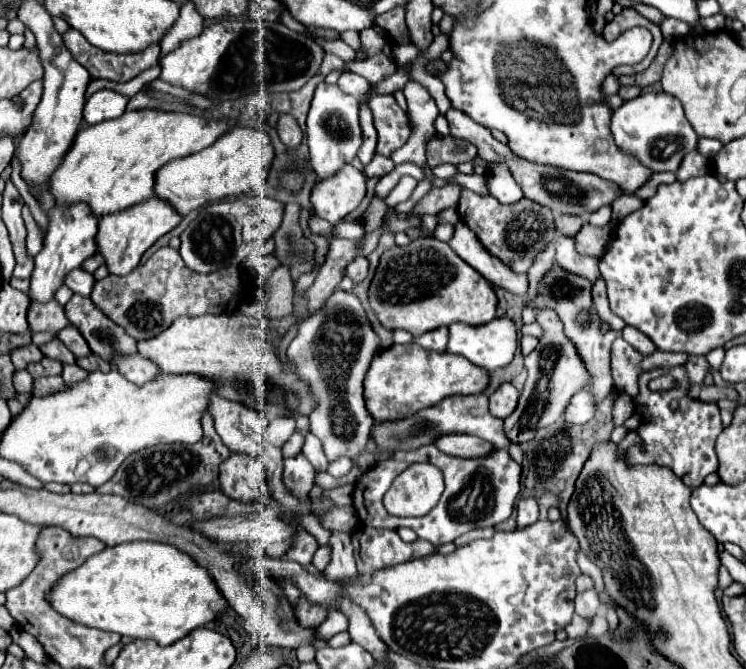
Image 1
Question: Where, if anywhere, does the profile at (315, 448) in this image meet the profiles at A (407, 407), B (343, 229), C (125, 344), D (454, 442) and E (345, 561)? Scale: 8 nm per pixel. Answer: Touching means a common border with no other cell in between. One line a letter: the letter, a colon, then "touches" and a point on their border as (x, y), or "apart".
A: apart
B: apart
C: apart
D: apart
E: apart

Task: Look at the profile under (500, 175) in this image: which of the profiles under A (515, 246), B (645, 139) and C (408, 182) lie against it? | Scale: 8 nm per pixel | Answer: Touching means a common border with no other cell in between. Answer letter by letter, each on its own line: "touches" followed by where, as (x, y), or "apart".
A: touches (504, 203)
B: apart
C: apart

